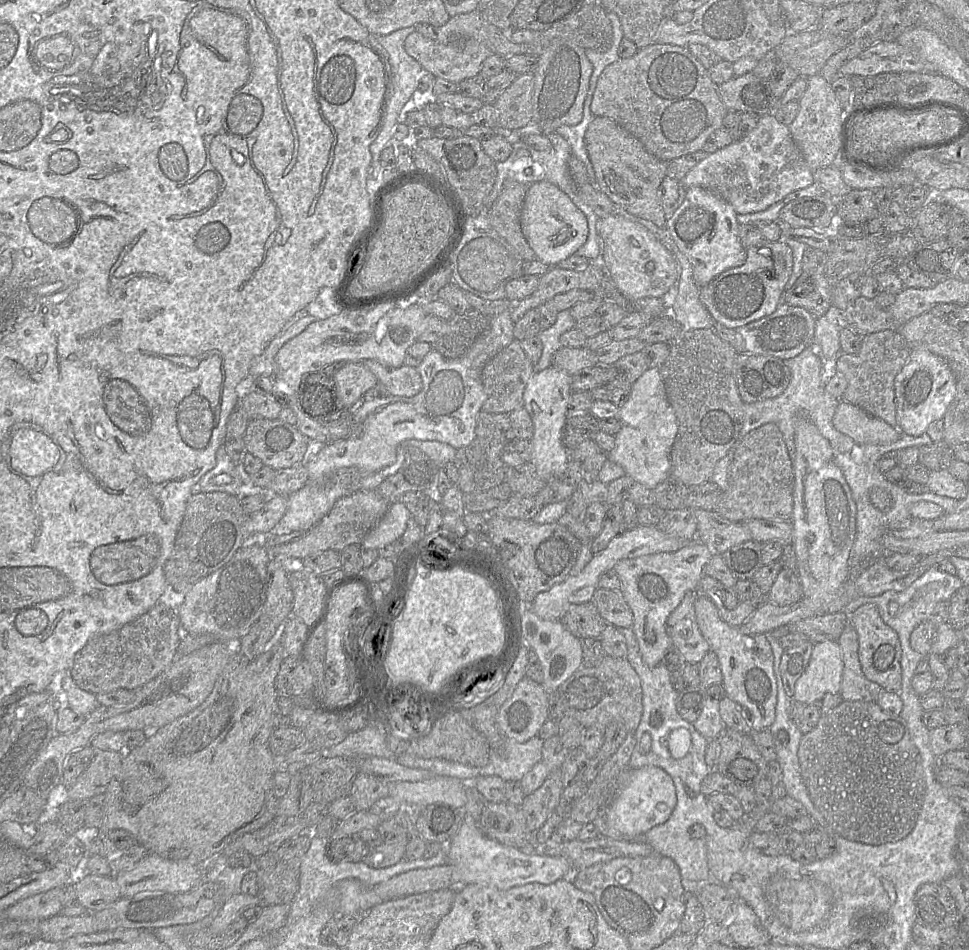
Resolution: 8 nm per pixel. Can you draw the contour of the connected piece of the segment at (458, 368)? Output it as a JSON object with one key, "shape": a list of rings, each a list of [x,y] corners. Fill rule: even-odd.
{"shape":[[[506,309],[491,317],[490,326],[471,348],[460,358],[449,359],[431,349],[417,367],[422,378],[421,391],[412,397],[388,395],[360,402],[352,410],[352,425],[349,435],[333,443],[321,443],[309,440],[309,456],[304,461],[310,484],[325,484],[341,470],[360,473],[374,473],[392,465],[396,461],[397,447],[405,440],[438,441],[449,444],[455,449],[464,448],[472,443],[476,436],[477,418],[482,411],[486,394],[482,383],[482,371],[485,365],[514,338],[514,322],[510,310]]]}

